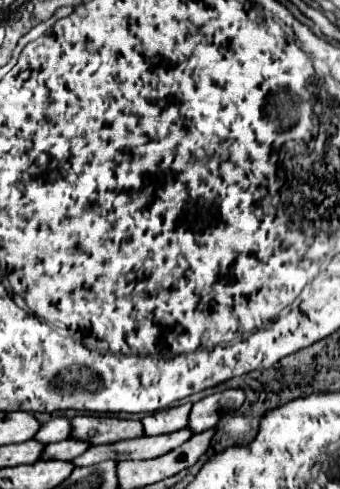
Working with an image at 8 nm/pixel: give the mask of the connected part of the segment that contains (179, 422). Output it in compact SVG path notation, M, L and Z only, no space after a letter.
M184 403L184 405L172 407L172 409L164 409L164 411L156 411L156 413L146 415L142 419L144 433L146 435L162 435L162 433L172 433L172 431L186 427L188 417L190 417L190 409L192 409L192 403Z

